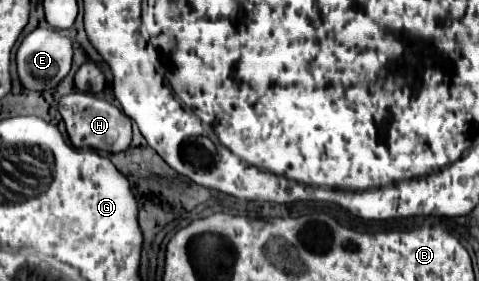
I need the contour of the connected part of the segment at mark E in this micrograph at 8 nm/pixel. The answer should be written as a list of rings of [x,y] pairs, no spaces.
[[[37,27],[35,31],[31,31],[17,49],[17,73],[27,89],[43,91],[57,87],[59,81],[71,71],[71,61],[73,61],[71,39],[49,27]]]

